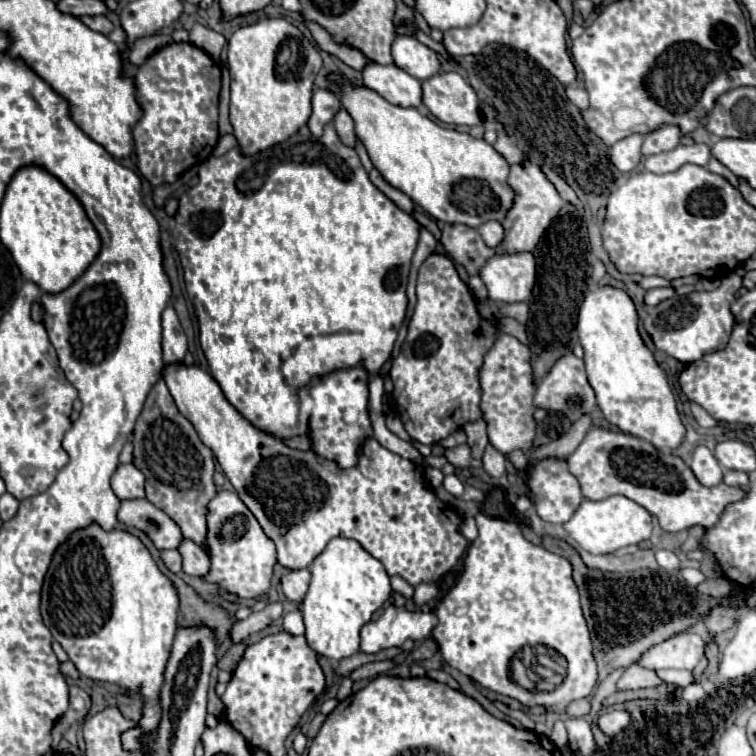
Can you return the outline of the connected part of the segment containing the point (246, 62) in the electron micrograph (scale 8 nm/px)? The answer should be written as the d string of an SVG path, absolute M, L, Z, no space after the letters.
M268 18L260 20L252 26L240 28L228 42L228 68L230 68L230 124L234 128L234 136L238 140L242 154L258 154L260 150L268 150L268 146L276 146L290 136L294 136L310 118L312 112L312 84L322 66L322 58L312 42L308 42L302 32L286 22L284 18Z

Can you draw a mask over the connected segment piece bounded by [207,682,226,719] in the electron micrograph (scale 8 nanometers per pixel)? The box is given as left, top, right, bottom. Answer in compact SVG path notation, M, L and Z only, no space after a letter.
M211 682L208 689L207 712L217 716L217 718L225 718L222 716L226 711L221 699L215 694L215 682Z

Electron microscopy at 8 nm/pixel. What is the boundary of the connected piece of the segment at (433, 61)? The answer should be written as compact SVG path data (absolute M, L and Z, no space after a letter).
M396 36L396 40L392 42L392 58L398 68L418 80L426 80L440 70L436 52L420 44L412 36Z

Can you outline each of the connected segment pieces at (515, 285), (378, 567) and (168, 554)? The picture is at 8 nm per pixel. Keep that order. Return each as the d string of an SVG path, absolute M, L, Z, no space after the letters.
M530 252L494 256L482 268L480 278L494 302L528 302L536 284L536 260Z
M334 538L312 562L312 584L302 602L306 642L316 654L340 662L358 652L360 628L392 596L390 576L384 566L372 558L356 540Z
M162 550L160 552L160 558L164 562L164 566L170 570L170 572L180 572L182 570L182 560L180 560L180 554L176 550Z

